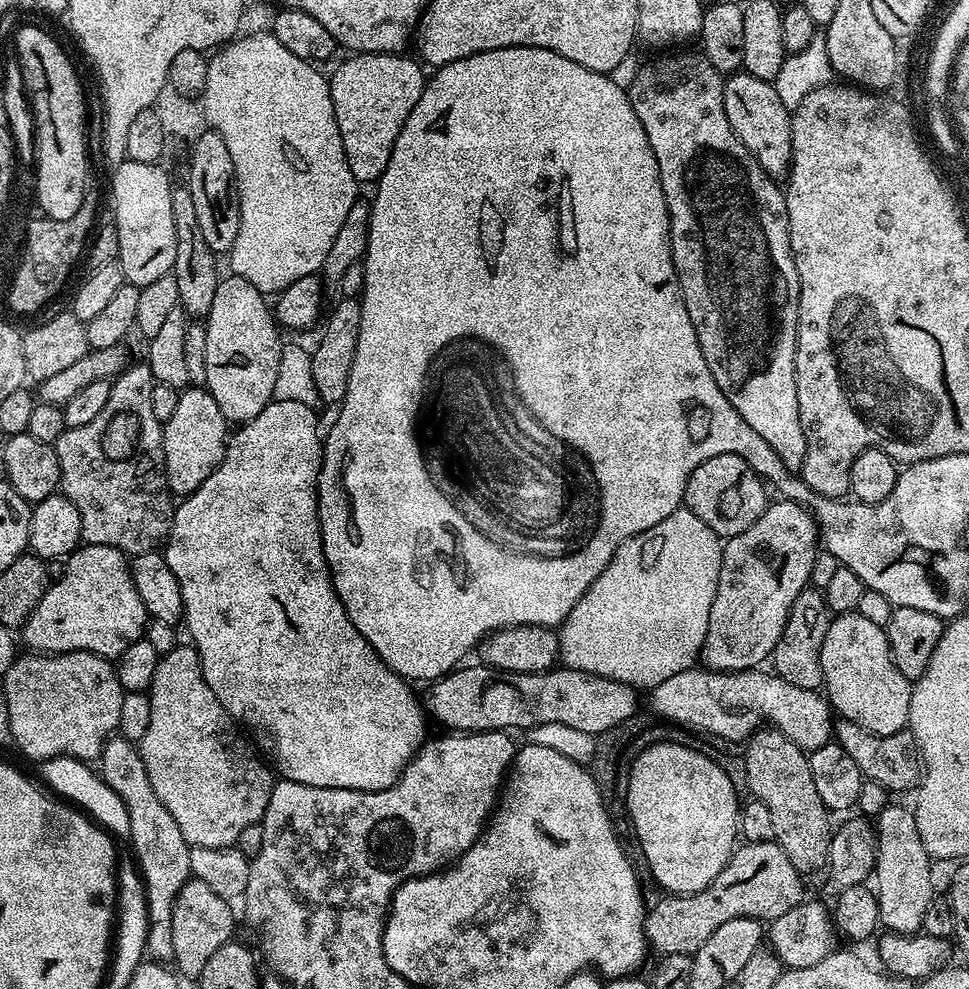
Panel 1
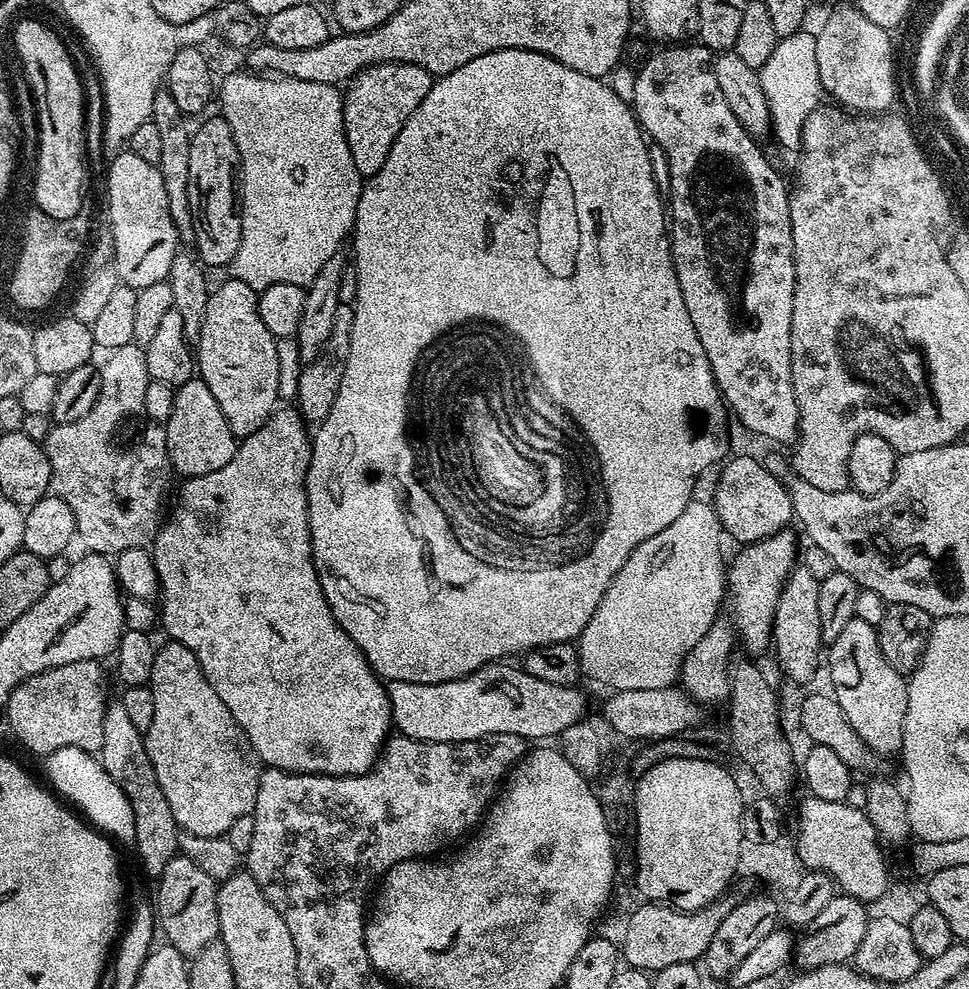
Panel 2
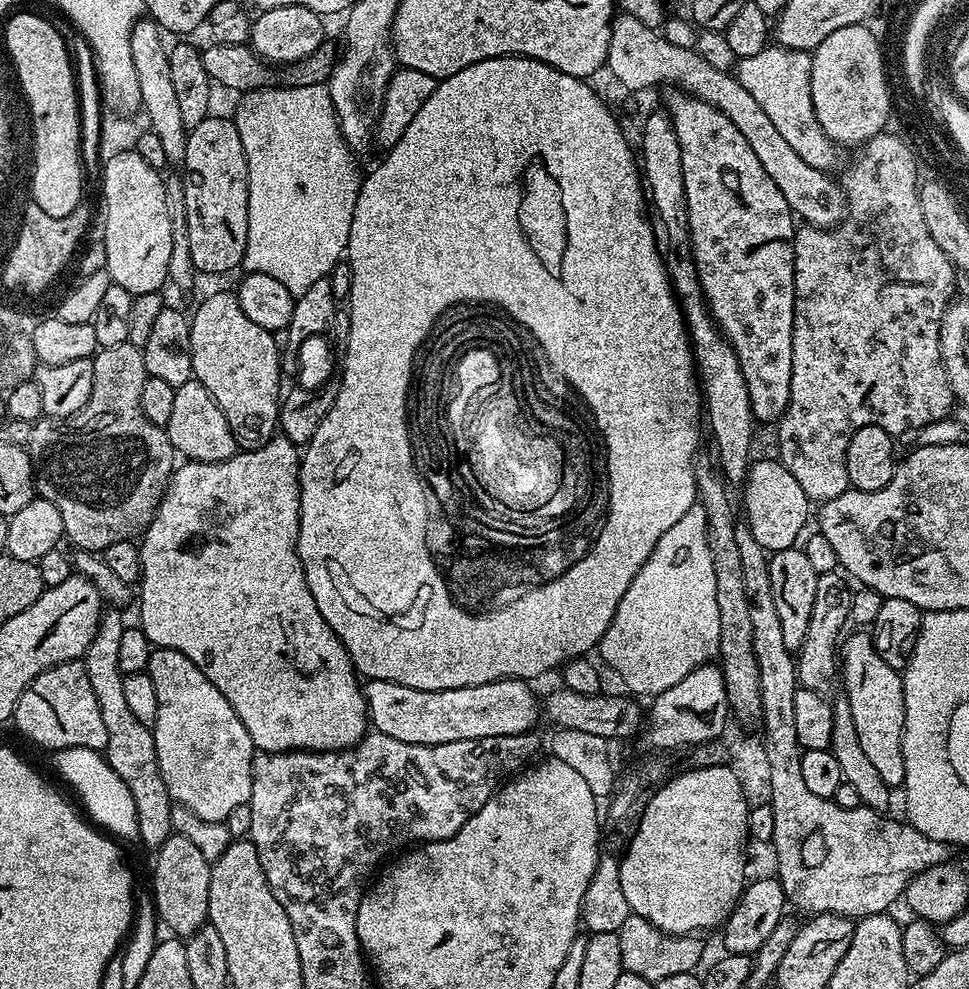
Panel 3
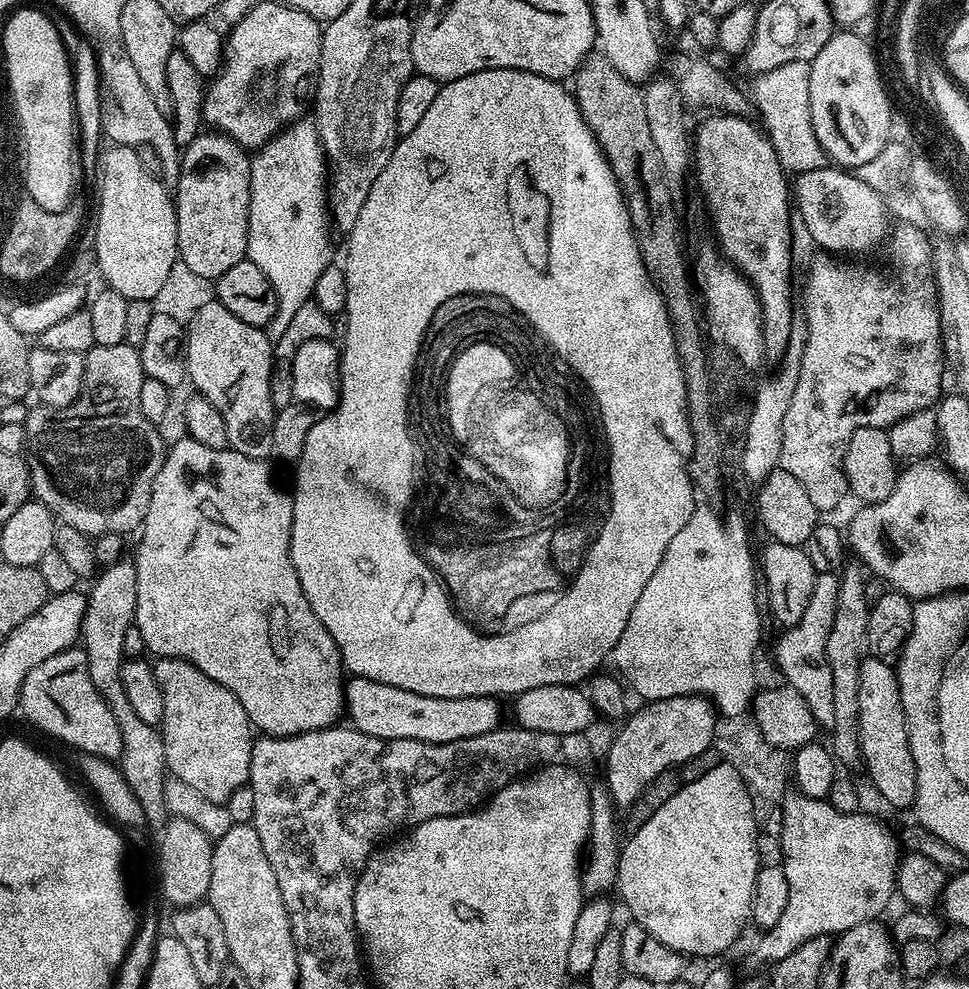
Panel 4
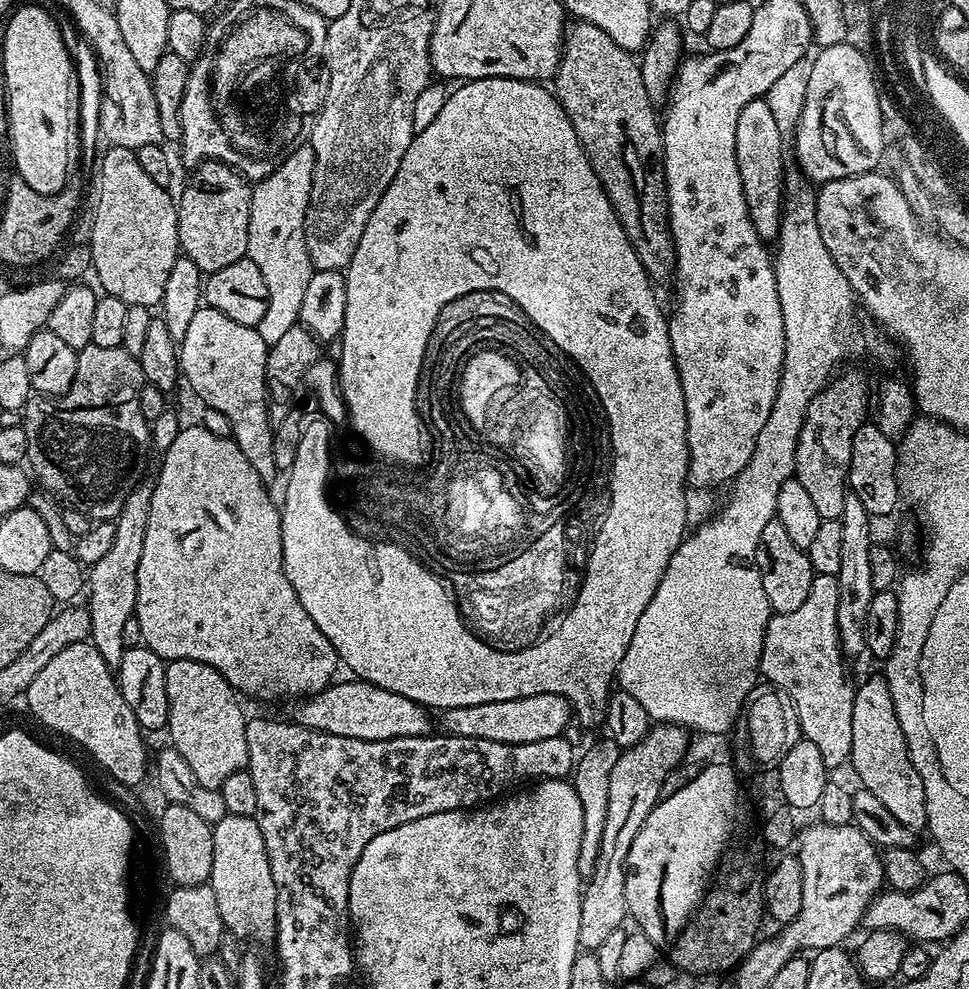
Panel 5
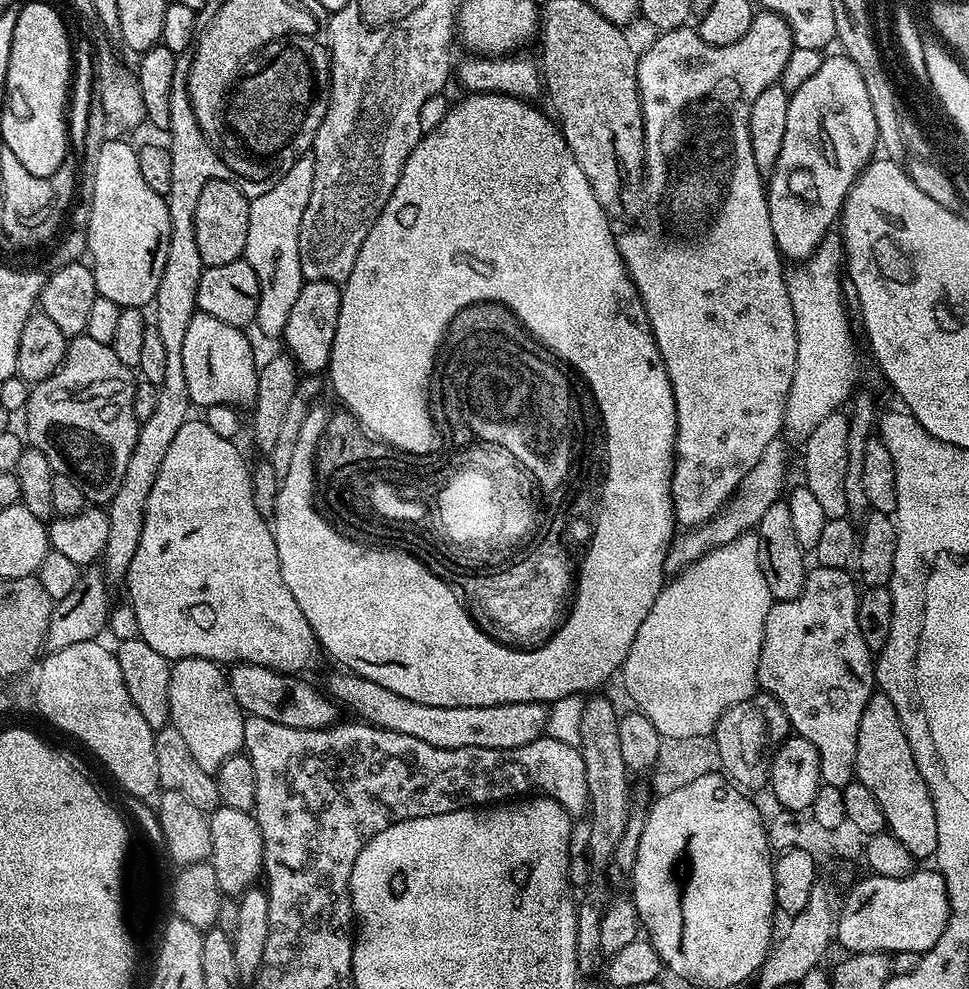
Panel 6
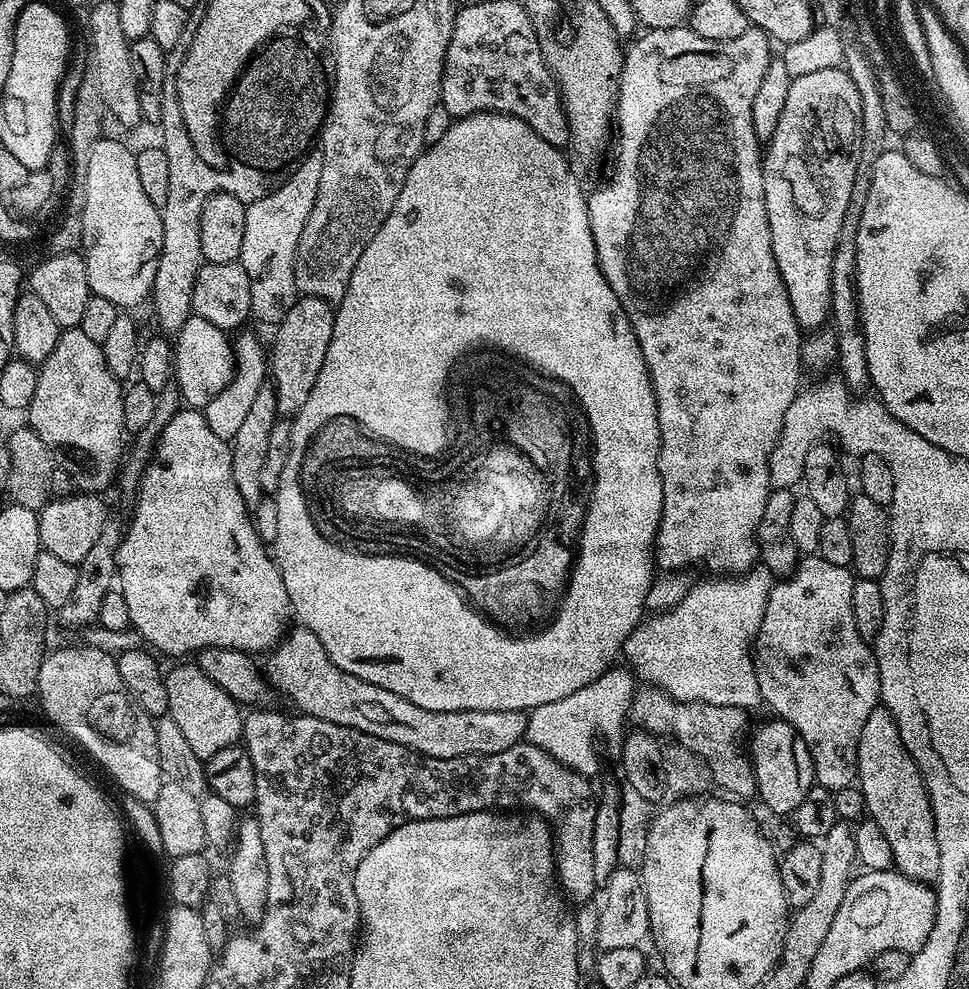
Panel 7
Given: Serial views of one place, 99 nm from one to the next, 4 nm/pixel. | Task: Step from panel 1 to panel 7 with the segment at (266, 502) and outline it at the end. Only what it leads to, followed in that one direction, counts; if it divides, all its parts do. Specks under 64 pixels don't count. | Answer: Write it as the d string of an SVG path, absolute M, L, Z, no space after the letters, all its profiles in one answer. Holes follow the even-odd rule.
M178 410L170 422L160 431L160 439L144 469L144 476L140 480L140 489L137 490L134 503L136 509L132 512L132 521L127 521L126 531L121 545L118 546L116 556L116 574L118 577L118 590L122 598L126 598L126 606L130 610L130 622L137 637L145 645L151 646L157 653L165 652L168 656L184 658L202 648L233 648L239 652L249 654L267 653L284 639L289 631L288 616L290 620L290 605L286 594L286 582L282 582L280 567L266 549L265 541L260 539L256 532L253 517L242 502L242 494L238 494L238 486L234 486L234 470L232 469L232 449L229 441L218 438L214 430L206 422L203 411Z

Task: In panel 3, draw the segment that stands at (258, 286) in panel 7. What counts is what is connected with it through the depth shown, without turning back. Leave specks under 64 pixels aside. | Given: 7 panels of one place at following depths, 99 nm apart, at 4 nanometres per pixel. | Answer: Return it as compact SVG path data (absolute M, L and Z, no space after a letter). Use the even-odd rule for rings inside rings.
M324 84L298 86L297 88L265 86L247 93L241 100L244 101L237 106L234 119L238 134L242 138L242 150L246 154L246 166L248 167L248 245L244 251L243 267L248 272L261 272L270 274L270 278L278 278L278 282L282 282L282 286L286 286L286 290L290 290L293 296L298 297L306 290L310 290L310 286L314 286L314 282L327 278L332 272L332 267L341 263L350 238L350 222L354 218L354 206L360 193L362 172L356 169L357 157L344 140L334 110L334 102Z

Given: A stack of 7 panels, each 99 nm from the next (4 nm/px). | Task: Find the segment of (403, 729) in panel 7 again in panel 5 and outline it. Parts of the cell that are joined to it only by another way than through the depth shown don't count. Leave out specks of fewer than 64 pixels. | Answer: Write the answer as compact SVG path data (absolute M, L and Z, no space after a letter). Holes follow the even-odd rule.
M530 694L522 698L510 698L510 702L486 702L478 706L449 708L443 713L443 731L449 736L473 736L507 744L542 742L542 738L564 736L570 705L565 696L558 694Z

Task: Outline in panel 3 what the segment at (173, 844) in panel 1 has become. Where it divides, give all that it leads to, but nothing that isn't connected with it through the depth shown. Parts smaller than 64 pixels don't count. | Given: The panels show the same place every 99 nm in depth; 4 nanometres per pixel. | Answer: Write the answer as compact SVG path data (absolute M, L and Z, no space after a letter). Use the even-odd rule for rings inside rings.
M108 610L101 615L100 625L94 634L94 642L90 642L88 651L82 657L82 663L90 678L90 686L94 686L94 698L98 698L98 710L102 710L102 722L106 722L108 731L106 759L118 772L119 778L126 782L127 789L134 798L140 831L139 843L144 843L149 850L155 850L164 845L168 837L173 835L174 801L166 790L166 782L162 782L151 727L134 718L126 702L126 693L122 691L125 673L121 672L118 666L118 650L122 646L122 634L126 621L120 616L123 615L116 610Z

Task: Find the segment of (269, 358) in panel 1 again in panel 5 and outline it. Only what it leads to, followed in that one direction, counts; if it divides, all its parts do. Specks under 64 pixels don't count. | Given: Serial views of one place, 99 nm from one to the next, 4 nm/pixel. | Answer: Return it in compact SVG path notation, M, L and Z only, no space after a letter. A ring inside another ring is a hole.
M202 306L194 314L190 327L186 329L186 338L178 341L178 355L183 379L188 379L192 392L201 400L201 405L226 414L232 427L231 439L235 440L238 450L246 454L246 462L258 470L265 482L272 482L278 475L274 462L274 442L272 434L274 426L268 417L268 387L266 386L266 358L268 357L269 341L260 337L259 327L242 326L242 322L234 322L234 318L226 318L213 308Z

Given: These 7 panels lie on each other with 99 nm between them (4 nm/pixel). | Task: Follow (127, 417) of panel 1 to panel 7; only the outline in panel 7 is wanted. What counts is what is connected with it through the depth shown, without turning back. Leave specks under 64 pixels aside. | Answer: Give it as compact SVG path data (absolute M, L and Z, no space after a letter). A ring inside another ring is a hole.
M80 327L63 329L58 338L58 346L54 346L50 358L46 358L39 369L33 400L26 409L27 423L52 451L52 459L59 471L61 468L84 494L104 494L111 484L113 487L126 456L126 429L122 418L124 388L106 366L106 358L100 346L101 344L94 342L94 338L82 334Z

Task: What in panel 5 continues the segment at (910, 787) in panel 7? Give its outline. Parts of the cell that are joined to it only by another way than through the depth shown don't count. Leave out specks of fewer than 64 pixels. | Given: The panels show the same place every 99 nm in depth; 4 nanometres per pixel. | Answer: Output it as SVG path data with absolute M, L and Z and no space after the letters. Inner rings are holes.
M876 674L856 684L850 768L856 771L863 788L874 794L898 822L915 830L927 829L926 786L910 758L908 743L894 710L894 698L890 698L890 686L883 675Z

